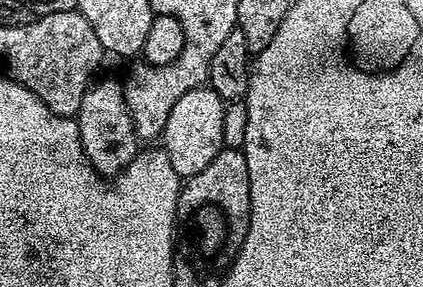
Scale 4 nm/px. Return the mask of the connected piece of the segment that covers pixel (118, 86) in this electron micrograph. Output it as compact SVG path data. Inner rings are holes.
M119 80L99 81L89 88L88 94L82 99L80 110L74 114L74 120L86 159L100 176L111 179L137 160L138 138L126 107L123 84Z

